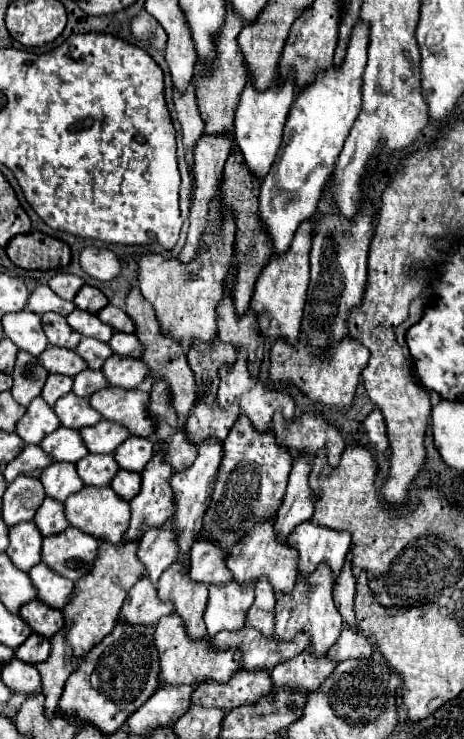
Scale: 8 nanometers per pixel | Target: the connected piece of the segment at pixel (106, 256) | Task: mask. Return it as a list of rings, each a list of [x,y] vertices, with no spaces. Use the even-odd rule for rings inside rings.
[[[85,247],[81,251],[81,267],[87,275],[91,275],[97,281],[111,281],[121,271],[115,253],[105,247]]]

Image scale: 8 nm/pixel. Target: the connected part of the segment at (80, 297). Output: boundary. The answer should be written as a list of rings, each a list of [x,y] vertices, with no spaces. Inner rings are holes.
[[[83,285],[73,303],[75,303],[79,309],[83,309],[83,311],[97,313],[97,311],[101,311],[109,301],[107,301],[107,297],[105,297],[99,289],[95,289],[95,287],[91,287],[91,285]]]

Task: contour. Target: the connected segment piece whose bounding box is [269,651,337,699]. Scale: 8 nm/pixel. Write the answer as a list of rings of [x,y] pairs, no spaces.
[[[303,651],[303,655],[297,655],[291,661],[279,663],[271,669],[273,689],[269,697],[275,699],[277,691],[283,687],[289,687],[293,691],[305,689],[307,693],[313,693],[317,691],[317,687],[321,687],[321,683],[325,683],[325,679],[333,673],[335,667],[337,661],[329,661],[325,657],[315,659],[307,651]]]

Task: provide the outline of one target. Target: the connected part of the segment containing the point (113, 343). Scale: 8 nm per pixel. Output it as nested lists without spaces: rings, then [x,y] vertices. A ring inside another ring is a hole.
[[[115,333],[109,341],[109,347],[115,355],[121,355],[121,357],[139,357],[141,355],[141,343],[137,341],[135,335],[129,335],[129,333]]]

